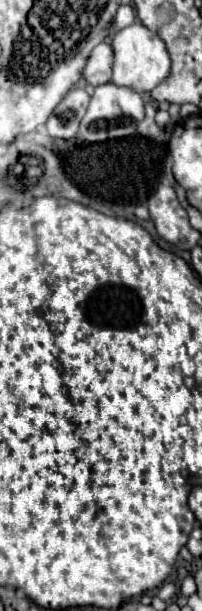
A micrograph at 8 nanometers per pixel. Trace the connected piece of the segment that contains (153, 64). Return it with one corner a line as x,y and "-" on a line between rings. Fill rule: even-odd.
135,21
133,25
115,33
111,45
115,51
111,83
119,85
119,87
131,87
133,91
139,91
139,93
149,93
169,75
171,59
165,49
165,43
153,31
149,31
143,23

